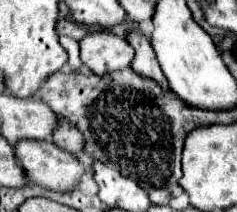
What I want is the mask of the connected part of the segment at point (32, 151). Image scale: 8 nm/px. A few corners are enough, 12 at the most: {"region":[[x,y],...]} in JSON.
{"region":[[20,140],[34,184],[72,192],[88,172],[54,142]]}

